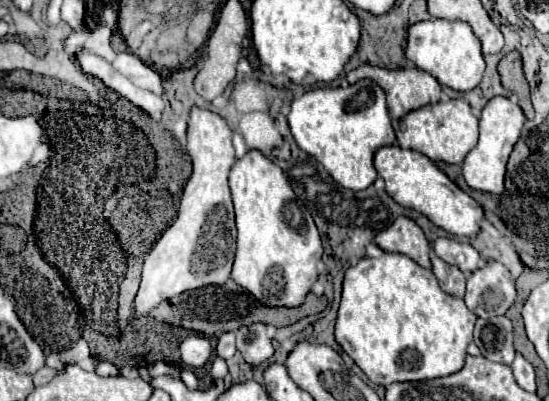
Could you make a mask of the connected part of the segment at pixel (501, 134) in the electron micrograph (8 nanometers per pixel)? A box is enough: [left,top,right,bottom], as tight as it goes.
[462,95,526,193]

